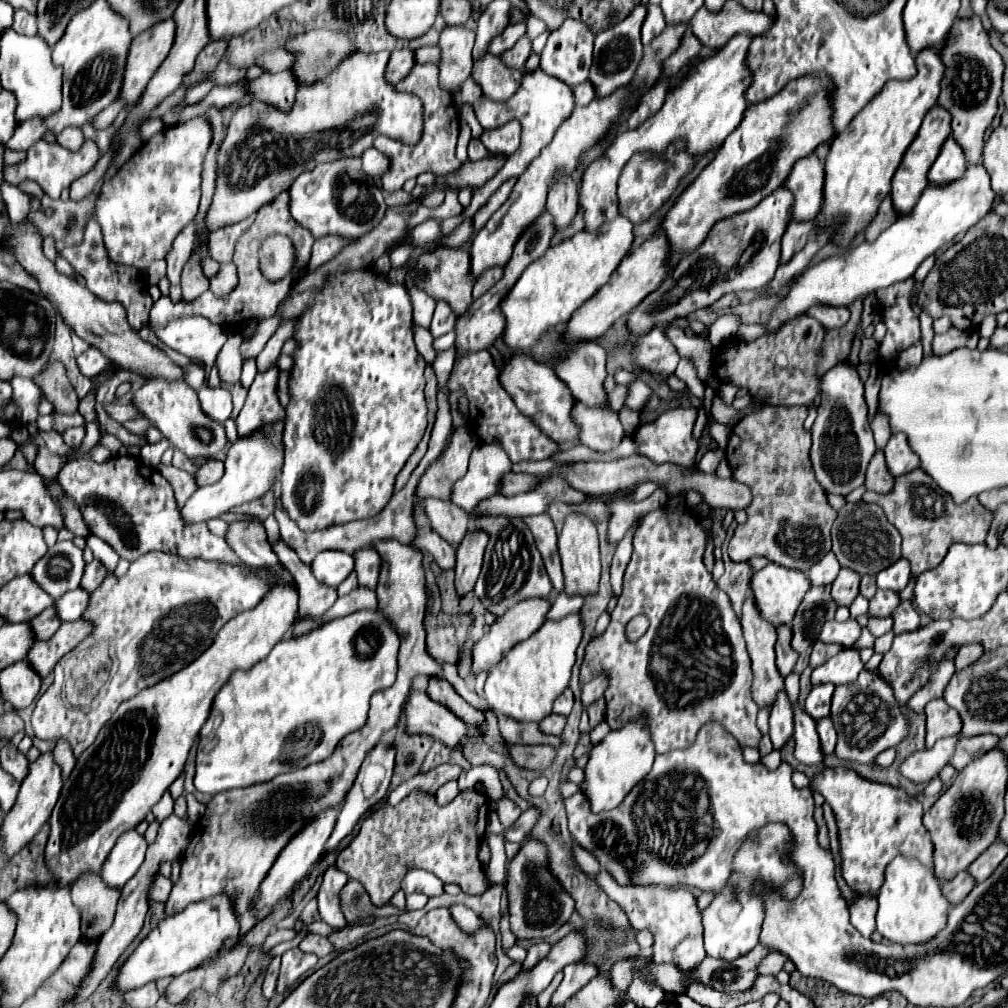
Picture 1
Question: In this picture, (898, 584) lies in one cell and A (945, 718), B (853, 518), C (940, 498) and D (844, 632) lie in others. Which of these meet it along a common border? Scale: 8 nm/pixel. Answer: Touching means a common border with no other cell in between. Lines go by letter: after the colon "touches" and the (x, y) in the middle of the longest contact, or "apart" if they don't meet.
A: apart
B: touches (888, 566)
C: touches (908, 563)
D: apart

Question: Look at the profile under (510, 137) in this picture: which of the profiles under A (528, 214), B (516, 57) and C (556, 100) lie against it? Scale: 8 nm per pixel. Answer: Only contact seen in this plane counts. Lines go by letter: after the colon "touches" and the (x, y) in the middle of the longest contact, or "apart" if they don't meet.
A: apart
B: apart
C: touches (520, 132)

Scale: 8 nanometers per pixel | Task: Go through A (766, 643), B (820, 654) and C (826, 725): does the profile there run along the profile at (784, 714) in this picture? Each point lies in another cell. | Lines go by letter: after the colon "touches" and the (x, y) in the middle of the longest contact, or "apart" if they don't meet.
A: touches (776, 698)
B: apart
C: apart

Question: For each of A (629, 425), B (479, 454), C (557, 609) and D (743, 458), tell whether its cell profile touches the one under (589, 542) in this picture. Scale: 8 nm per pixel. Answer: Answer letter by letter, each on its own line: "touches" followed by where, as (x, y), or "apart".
A: apart
B: apart
C: touches (573, 595)
D: apart

